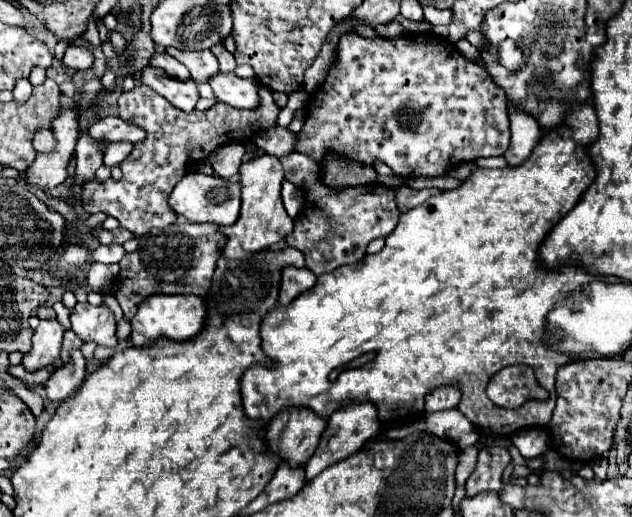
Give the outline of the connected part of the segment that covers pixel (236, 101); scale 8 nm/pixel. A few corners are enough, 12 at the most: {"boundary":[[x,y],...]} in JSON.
{"boundary":[[235,73],[209,79],[217,101],[259,107],[259,79]]}

